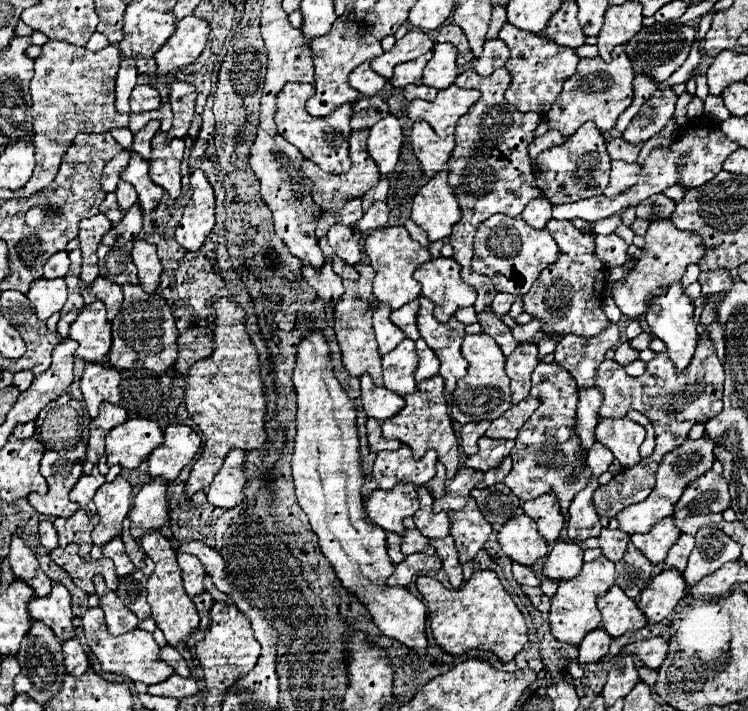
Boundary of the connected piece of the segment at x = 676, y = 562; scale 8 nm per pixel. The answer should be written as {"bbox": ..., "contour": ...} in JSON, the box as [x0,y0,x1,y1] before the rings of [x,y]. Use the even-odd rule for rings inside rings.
{"bbox":[665,535,695,573],"contour":[[[681,535],[679,541],[675,543],[675,547],[671,547],[667,559],[665,559],[665,569],[677,569],[679,573],[683,573],[685,565],[687,565],[687,557],[693,551],[695,545],[695,537],[693,535]]]}

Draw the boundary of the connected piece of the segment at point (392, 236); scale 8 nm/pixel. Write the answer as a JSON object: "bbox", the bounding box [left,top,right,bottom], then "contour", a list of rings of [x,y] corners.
{"bbox":[365,227,431,311],"contour":[[[383,227],[375,229],[375,233],[369,233],[365,239],[365,255],[369,259],[369,265],[375,269],[373,295],[381,303],[387,303],[395,311],[421,295],[421,285],[413,279],[413,271],[421,263],[429,261],[431,255],[427,247],[421,247],[417,241],[409,237],[405,227]]]}

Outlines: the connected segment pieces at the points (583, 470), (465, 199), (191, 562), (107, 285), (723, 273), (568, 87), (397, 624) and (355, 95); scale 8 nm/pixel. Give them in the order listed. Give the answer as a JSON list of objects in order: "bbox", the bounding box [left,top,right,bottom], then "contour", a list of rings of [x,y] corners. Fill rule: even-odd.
[{"bbox":[503,363,591,515],"contour":[[[539,363],[533,371],[531,395],[541,399],[539,409],[531,415],[531,419],[521,427],[515,447],[511,449],[513,469],[503,479],[503,483],[521,499],[535,499],[543,493],[553,491],[557,495],[557,503],[561,513],[567,515],[567,509],[573,497],[587,485],[591,479],[589,467],[585,467],[579,459],[579,439],[573,433],[575,409],[577,409],[577,385],[571,375],[567,375],[555,363]],[[571,475],[579,475],[577,481],[569,481]]]},{"bbox":[449,67,545,307],"contour":[[[505,67],[495,69],[489,77],[481,77],[469,69],[461,73],[455,81],[457,87],[481,91],[481,99],[457,123],[455,149],[449,159],[449,167],[451,167],[449,185],[455,189],[455,197],[463,213],[461,221],[453,227],[453,233],[451,233],[451,247],[455,249],[453,259],[461,265],[463,281],[475,287],[479,307],[491,305],[497,293],[489,279],[483,279],[481,275],[473,277],[473,271],[471,271],[473,239],[479,223],[483,223],[495,213],[517,217],[523,213],[523,209],[531,199],[545,197],[535,185],[535,175],[533,175],[531,159],[527,153],[529,143],[535,139],[533,133],[541,121],[541,115],[521,113],[513,105],[509,105],[503,97],[509,83],[511,83],[511,77]]]},{"bbox":[177,553,207,597],"contour":[[[179,553],[177,559],[183,571],[183,583],[185,583],[187,595],[195,597],[203,593],[203,577],[207,575],[207,571],[203,569],[203,563],[195,555],[187,555],[187,553]]]},{"bbox":[89,277,123,321],"contour":[[[97,277],[97,279],[89,285],[89,295],[105,303],[109,321],[117,315],[117,311],[119,311],[119,307],[121,307],[121,301],[123,301],[121,287],[115,285],[115,283],[111,283],[111,281],[107,281],[105,277]]]},{"bbox":[699,269,731,295],"contour":[[[715,269],[715,271],[703,271],[699,275],[701,283],[701,295],[721,295],[727,293],[731,287],[731,275],[727,269]]]},{"bbox":[547,45,635,137],"contour":[[[625,45],[613,49],[613,59],[609,63],[605,63],[601,57],[581,59],[577,65],[577,73],[565,81],[563,91],[559,93],[551,111],[547,113],[549,129],[559,129],[563,137],[571,137],[587,121],[593,121],[603,133],[613,129],[617,117],[633,101],[633,79],[635,71],[631,59],[627,57]]]},{"bbox":[291,329,427,651],"contour":[[[321,329],[311,331],[299,343],[293,383],[299,405],[297,437],[291,461],[297,501],[307,513],[311,529],[319,537],[319,547],[333,565],[341,585],[367,607],[373,623],[383,635],[397,639],[409,649],[421,651],[427,647],[427,609],[405,587],[389,587],[385,583],[395,567],[387,555],[385,531],[371,525],[363,513],[361,487],[365,483],[365,475],[361,471],[355,403],[347,397],[333,375],[329,345]]]},{"bbox":[307,9,383,117],"contour":[[[347,9],[345,15],[337,17],[337,21],[333,23],[331,31],[327,35],[317,37],[315,41],[311,41],[309,47],[311,47],[311,53],[313,53],[317,93],[307,101],[307,111],[309,111],[309,115],[315,115],[315,117],[331,115],[339,105],[357,101],[359,99],[359,91],[355,91],[347,83],[349,73],[357,65],[361,65],[365,61],[373,61],[377,55],[383,55],[381,43],[365,29],[363,23],[357,23],[353,19],[353,9]]]}]

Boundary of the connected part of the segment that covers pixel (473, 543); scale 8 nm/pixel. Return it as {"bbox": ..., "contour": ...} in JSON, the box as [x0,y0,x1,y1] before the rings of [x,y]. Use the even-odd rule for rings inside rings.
{"bbox":[451,499,491,565],"contour":[[[469,499],[461,511],[451,513],[451,535],[461,565],[471,561],[483,549],[483,543],[491,535],[491,525],[487,525],[473,499]]]}

